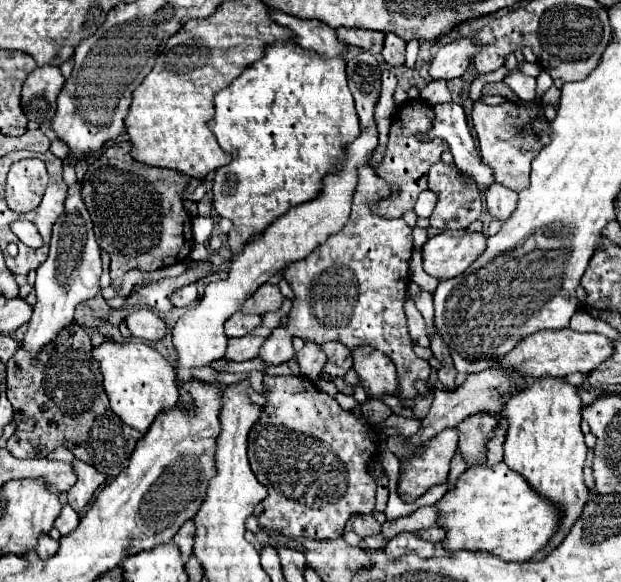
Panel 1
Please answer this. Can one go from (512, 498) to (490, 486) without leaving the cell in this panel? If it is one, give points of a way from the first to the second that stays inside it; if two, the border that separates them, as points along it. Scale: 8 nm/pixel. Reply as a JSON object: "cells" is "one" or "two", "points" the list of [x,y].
{"cells":"one","points":[[490,487]]}

